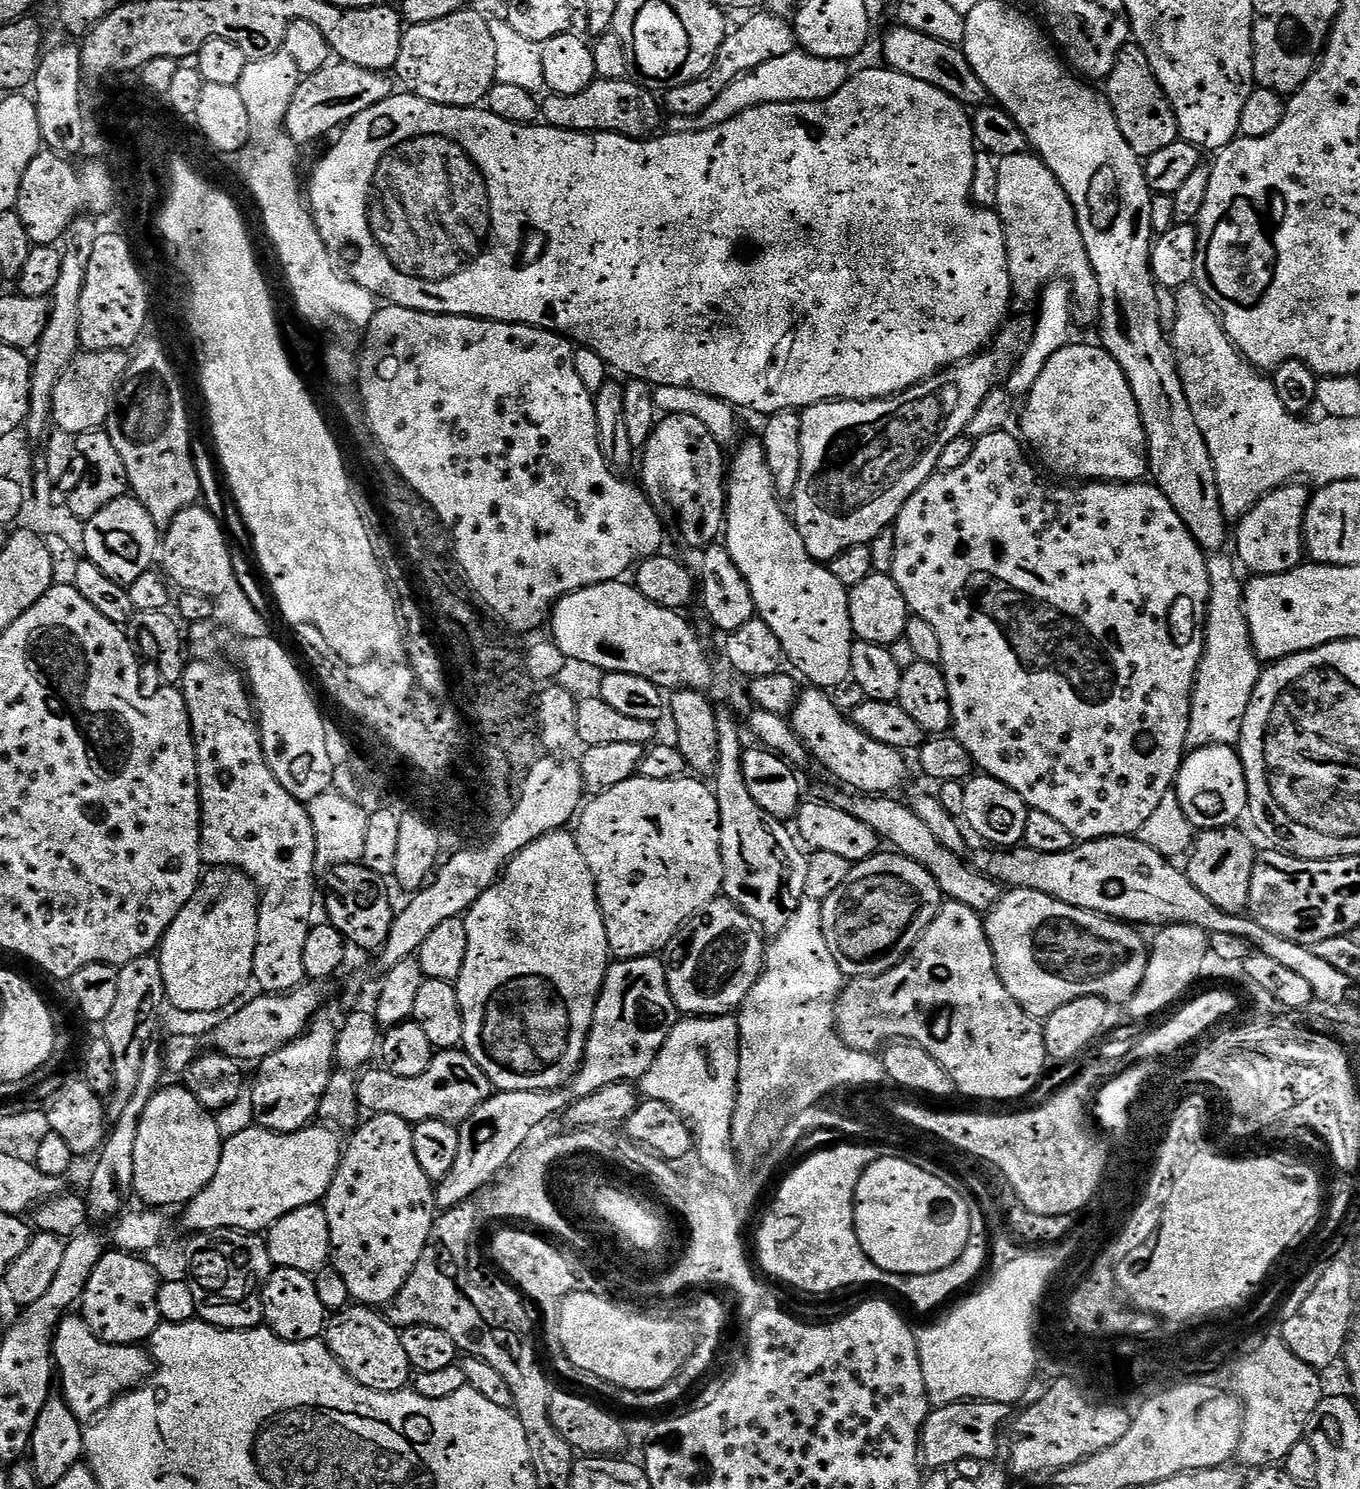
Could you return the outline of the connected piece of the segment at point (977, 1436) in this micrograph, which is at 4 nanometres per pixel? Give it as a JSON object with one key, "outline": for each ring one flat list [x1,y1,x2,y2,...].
{"outline":[[961,1402,933,1407,924,1423,924,1431,920,1434,923,1463,932,1470,948,1470,964,1458,991,1462,996,1456,996,1435,999,1434,1008,1412,1010,1408,1007,1404,987,1402]]}

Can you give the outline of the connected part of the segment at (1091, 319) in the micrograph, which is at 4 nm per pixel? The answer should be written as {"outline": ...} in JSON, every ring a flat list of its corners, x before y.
{"outline":[[1023,152,999,157,998,202,995,211,1000,217,1006,238,1006,254,1012,291,1024,300,1039,297,1054,280,1067,282,1072,290,1074,320,1088,328,1100,319,1102,290,1094,274,1094,266,1086,254,1074,206,1062,190,1062,182,1035,154]]}

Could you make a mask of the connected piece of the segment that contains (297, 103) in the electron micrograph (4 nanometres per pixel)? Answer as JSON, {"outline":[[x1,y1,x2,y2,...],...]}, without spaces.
{"outline":[[329,62,322,70,301,79,286,114,285,129,299,146,305,146,311,140,320,140,327,132,335,133,358,118,358,114,370,110,370,106,394,95,394,88,388,79,385,73,364,70,362,66]]}

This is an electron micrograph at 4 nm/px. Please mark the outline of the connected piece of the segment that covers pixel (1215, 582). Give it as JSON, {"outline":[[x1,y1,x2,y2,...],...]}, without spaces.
{"outline":[[1216,554,1208,560,1208,614,1206,623,1204,625,1204,653,1200,659,1200,665,1196,671,1196,685,1192,688,1192,709,1190,710,1190,718,1188,719,1188,748,1205,748,1211,744,1227,744,1229,746,1235,745,1240,739,1240,727,1244,724,1244,715,1250,706,1250,698,1254,694,1256,684,1260,680,1260,673,1262,671,1262,662,1256,656,1256,651,1252,645,1250,638,1250,626,1248,619,1244,613,1244,584,1242,580,1236,577,1237,565,1224,557,1224,554]]}

